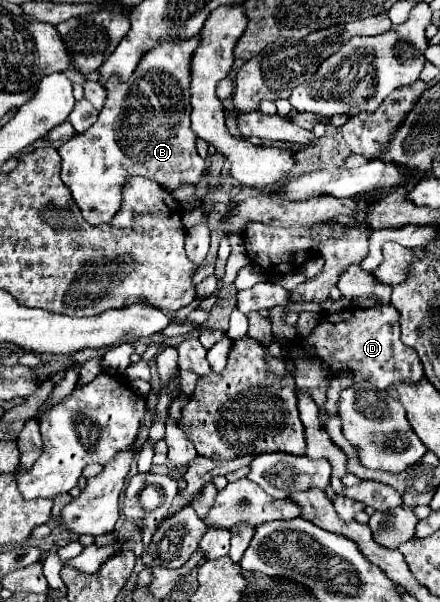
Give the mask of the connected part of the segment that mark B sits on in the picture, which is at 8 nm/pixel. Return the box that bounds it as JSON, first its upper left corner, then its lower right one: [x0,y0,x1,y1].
[61,36,207,224]

